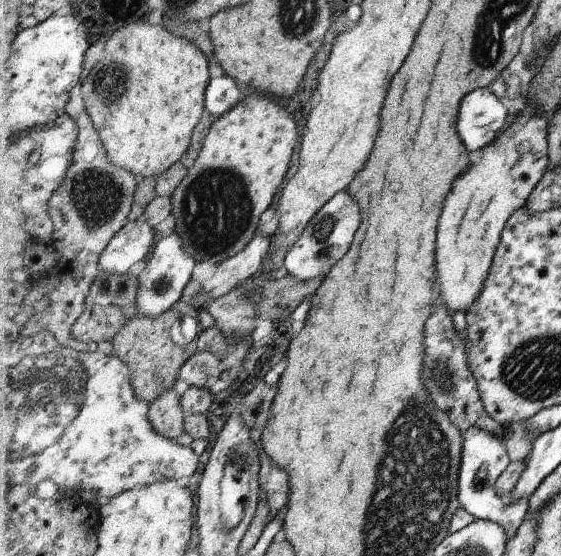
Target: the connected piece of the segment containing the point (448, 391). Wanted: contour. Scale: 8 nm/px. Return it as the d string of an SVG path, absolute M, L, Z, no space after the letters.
M439 302L437 310L429 316L424 331L426 358L424 358L422 380L426 380L426 392L434 396L435 408L448 414L450 420L462 432L467 431L470 427L478 427L498 437L501 441L504 440L507 427L496 422L486 412L477 377L474 376L472 365L469 363L468 345L464 342L464 333L458 334L454 330L450 310L442 305L442 302Z

